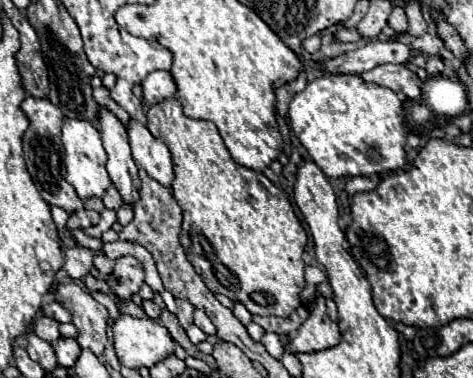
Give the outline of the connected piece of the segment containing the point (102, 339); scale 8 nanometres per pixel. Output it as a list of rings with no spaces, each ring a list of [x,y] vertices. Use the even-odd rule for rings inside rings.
[[[77,282],[59,284],[55,300],[71,312],[73,324],[79,328],[79,346],[89,348],[101,356],[107,344],[107,310]]]

